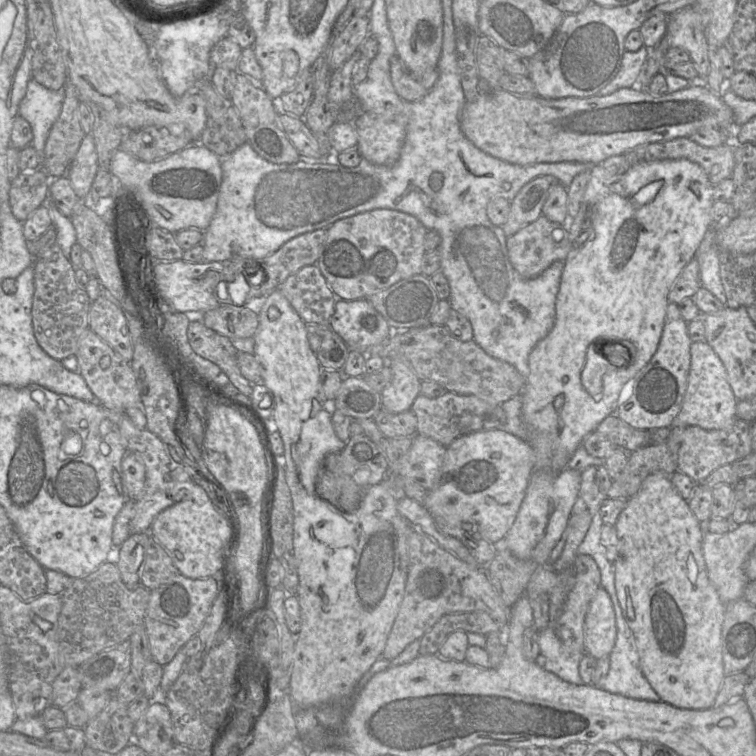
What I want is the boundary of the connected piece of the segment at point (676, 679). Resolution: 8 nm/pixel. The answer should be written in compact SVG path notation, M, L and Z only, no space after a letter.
M655 472L647 476L638 492L627 500L626 506L615 524L615 528L618 535L618 555L613 562L616 594L623 616L633 633L643 675L661 701L681 709L710 709L725 677L722 658L722 625L725 616L725 604L710 581L702 552L702 540L706 526L695 517L688 501L674 488L670 475L663 472Z

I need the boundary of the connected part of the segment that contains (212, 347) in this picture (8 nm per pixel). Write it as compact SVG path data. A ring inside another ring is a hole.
M200 321L189 323L187 335L192 350L216 364L228 376L230 383L249 398L253 384L241 374L237 364L238 350L232 345L231 340L207 328Z

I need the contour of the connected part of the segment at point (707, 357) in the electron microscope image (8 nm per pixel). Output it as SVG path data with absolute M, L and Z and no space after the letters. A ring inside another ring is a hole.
M692 342L691 364L687 389L679 414L670 429L683 426L698 426L706 430L721 430L731 426L736 416L738 399L728 381L724 364L712 347L706 342Z

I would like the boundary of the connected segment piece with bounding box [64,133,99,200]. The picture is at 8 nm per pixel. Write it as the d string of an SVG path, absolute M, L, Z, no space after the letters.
M86 133L66 175L64 175L70 180L74 192L80 199L84 200L90 192L98 169L98 155L94 138L90 133Z

